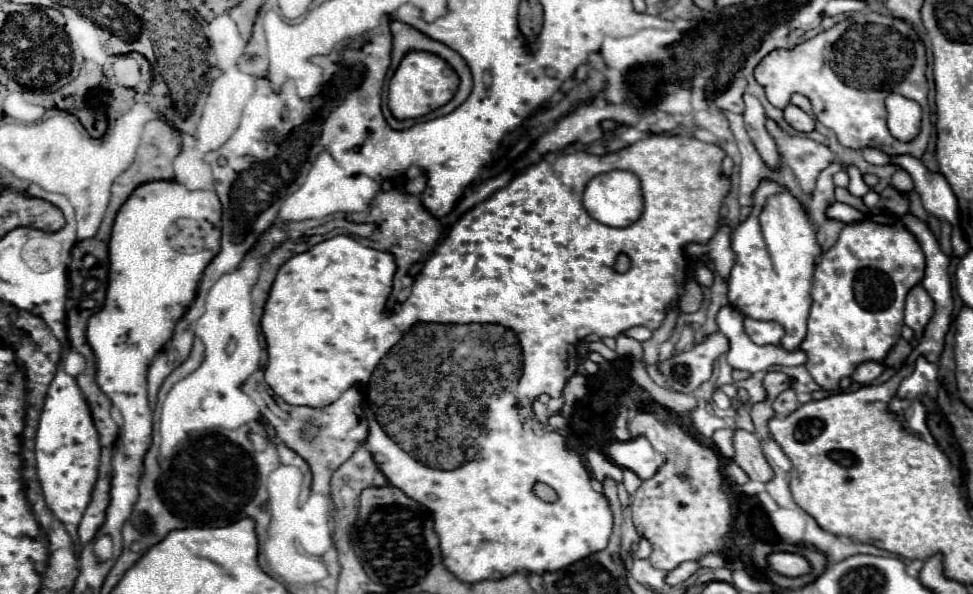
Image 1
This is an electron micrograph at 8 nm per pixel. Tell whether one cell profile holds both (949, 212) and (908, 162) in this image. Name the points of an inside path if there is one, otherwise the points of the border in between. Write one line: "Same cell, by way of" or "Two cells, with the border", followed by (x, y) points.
Same cell, by way of (947, 203), (933, 204)

